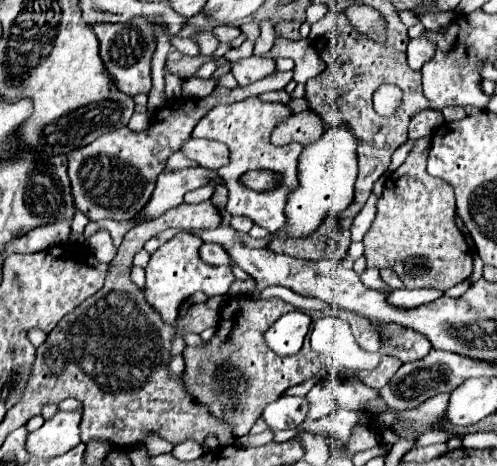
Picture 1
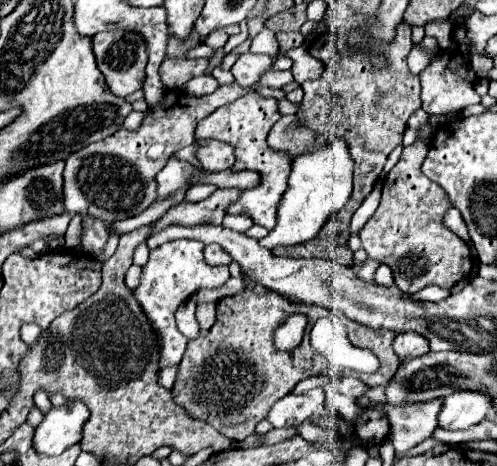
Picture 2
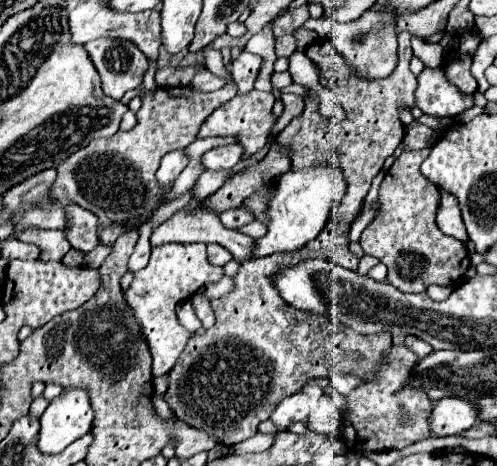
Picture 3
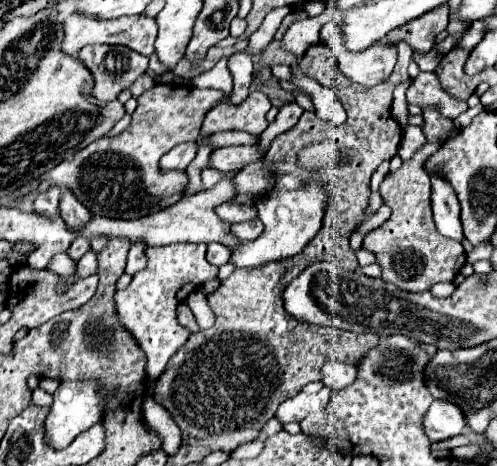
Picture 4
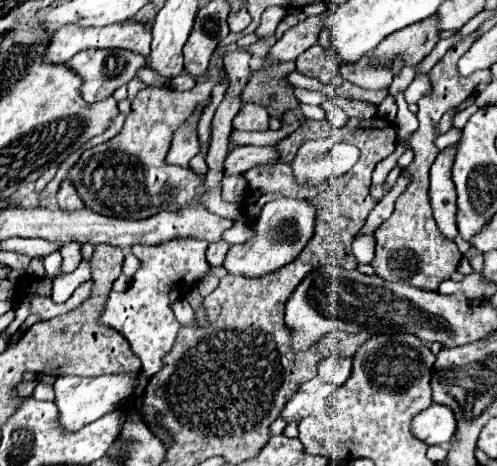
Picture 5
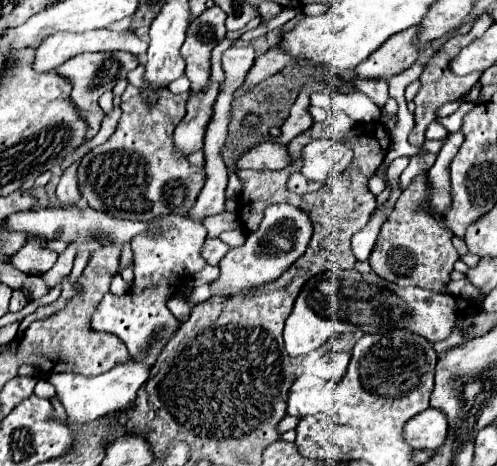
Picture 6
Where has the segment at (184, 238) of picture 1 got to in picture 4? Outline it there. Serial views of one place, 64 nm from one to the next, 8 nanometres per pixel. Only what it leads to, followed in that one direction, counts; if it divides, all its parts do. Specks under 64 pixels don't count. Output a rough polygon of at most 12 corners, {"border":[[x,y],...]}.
{"border":[[206,244],[148,248],[116,292],[120,322],[166,370],[190,330],[176,306],[218,278]]}

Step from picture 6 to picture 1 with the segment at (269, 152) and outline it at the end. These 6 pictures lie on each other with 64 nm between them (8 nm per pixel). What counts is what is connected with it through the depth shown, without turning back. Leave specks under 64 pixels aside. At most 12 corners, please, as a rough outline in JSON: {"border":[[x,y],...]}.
{"border":[[188,138],[180,152],[202,168],[228,164],[228,148],[216,140]]}

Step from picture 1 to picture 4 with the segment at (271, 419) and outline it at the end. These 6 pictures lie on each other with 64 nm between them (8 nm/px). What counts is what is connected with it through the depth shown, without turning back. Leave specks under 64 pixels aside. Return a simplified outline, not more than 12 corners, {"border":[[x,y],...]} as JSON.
{"border":[[302,390],[278,406],[280,424],[300,422],[312,412],[312,396]]}

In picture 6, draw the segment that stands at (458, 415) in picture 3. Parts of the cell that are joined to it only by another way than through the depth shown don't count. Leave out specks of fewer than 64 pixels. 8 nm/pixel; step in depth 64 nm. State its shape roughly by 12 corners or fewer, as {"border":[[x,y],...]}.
{"border":[[438,408],[416,414],[404,438],[418,450],[446,442],[448,418]]}

